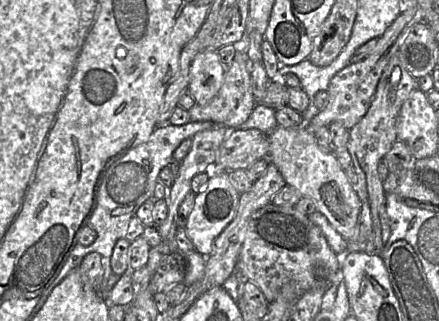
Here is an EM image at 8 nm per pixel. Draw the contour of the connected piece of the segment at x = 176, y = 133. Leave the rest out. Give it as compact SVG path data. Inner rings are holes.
M190 121L184 125L172 125L170 123L158 125L146 142L136 145L123 153L108 166L108 169L97 180L95 207L88 218L88 224L85 224L85 226L89 225L96 231L97 237L91 245L86 246L86 252L94 250L94 252L101 255L103 278L100 294L106 302L109 295L108 290L106 290L106 283L113 273L111 256L115 244L119 239L125 238L130 220L136 216L140 206L148 199L154 200L154 189L158 183L158 175L161 169L169 166L173 160L174 151L182 141L192 138L200 131L214 127L216 127L214 123L207 121Z

